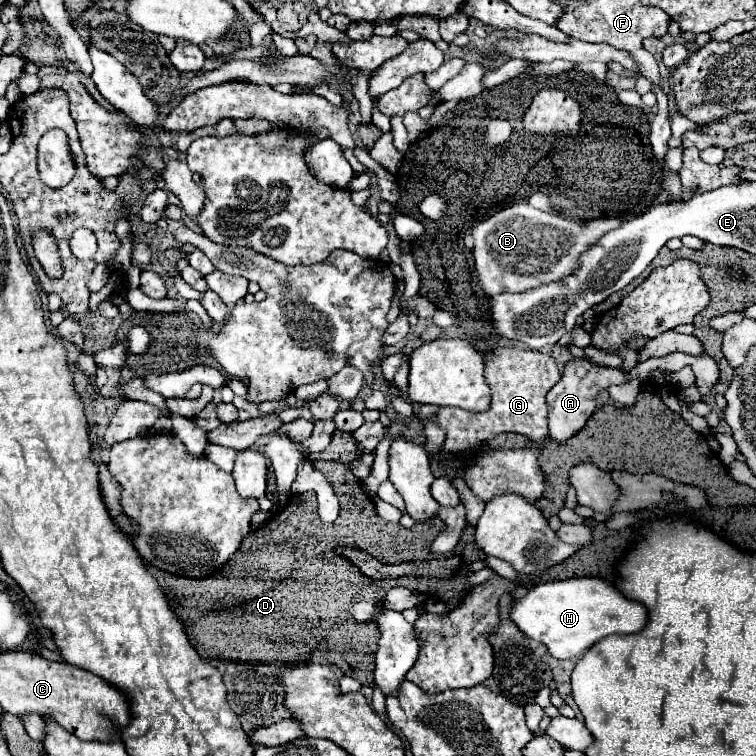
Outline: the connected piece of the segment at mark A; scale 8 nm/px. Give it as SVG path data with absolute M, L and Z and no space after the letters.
M574 358L570 362L566 362L566 368L562 372L562 378L558 380L558 384L552 386L552 390L546 396L548 402L548 420L550 420L550 432L548 436L556 442L564 442L570 436L574 436L578 430L584 428L586 420L592 416L592 412L596 410L596 398L602 390L610 388L612 384L624 384L628 380L628 374L620 372L618 368L608 368L608 366L600 366L594 364L586 358Z

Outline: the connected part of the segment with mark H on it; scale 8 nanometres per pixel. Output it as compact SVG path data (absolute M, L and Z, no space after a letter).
M570 578L534 586L524 598L514 600L510 618L528 638L542 642L554 658L568 660L582 656L610 634L638 634L648 624L648 610L602 578Z

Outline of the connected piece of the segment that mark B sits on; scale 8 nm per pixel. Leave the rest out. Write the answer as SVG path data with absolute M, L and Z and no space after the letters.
M528 202L512 204L500 212L496 212L494 216L482 220L472 230L472 238L474 238L472 254L474 254L474 262L476 262L478 280L488 296L496 296L496 294L504 294L504 292L522 292L522 290L530 290L530 288L536 288L546 282L560 280L578 266L580 252L584 252L590 244L594 244L604 232L618 228L620 224L622 222L616 218L574 222L574 220L566 220L558 214L536 210Z

